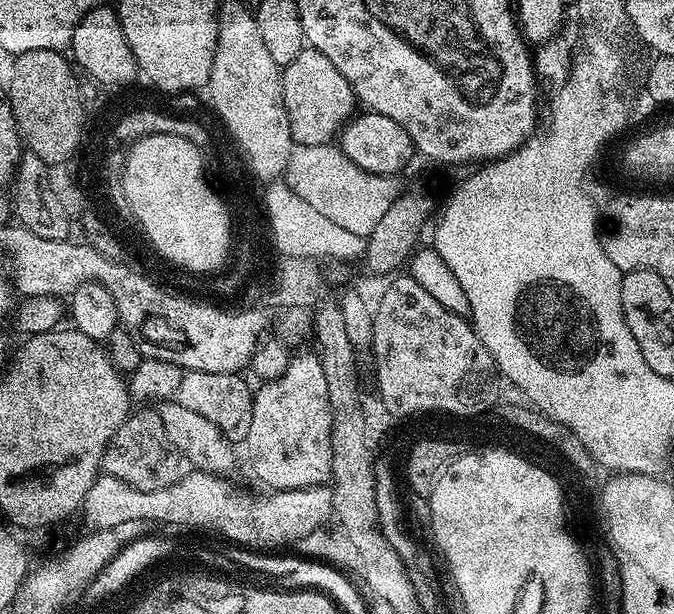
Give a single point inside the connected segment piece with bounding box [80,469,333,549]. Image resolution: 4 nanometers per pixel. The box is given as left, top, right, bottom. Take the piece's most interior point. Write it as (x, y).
(206, 502)

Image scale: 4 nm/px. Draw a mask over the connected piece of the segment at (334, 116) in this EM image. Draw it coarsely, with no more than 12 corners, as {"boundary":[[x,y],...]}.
{"boundary":[[305,46],[280,76],[292,143],[333,143],[358,108]]}

